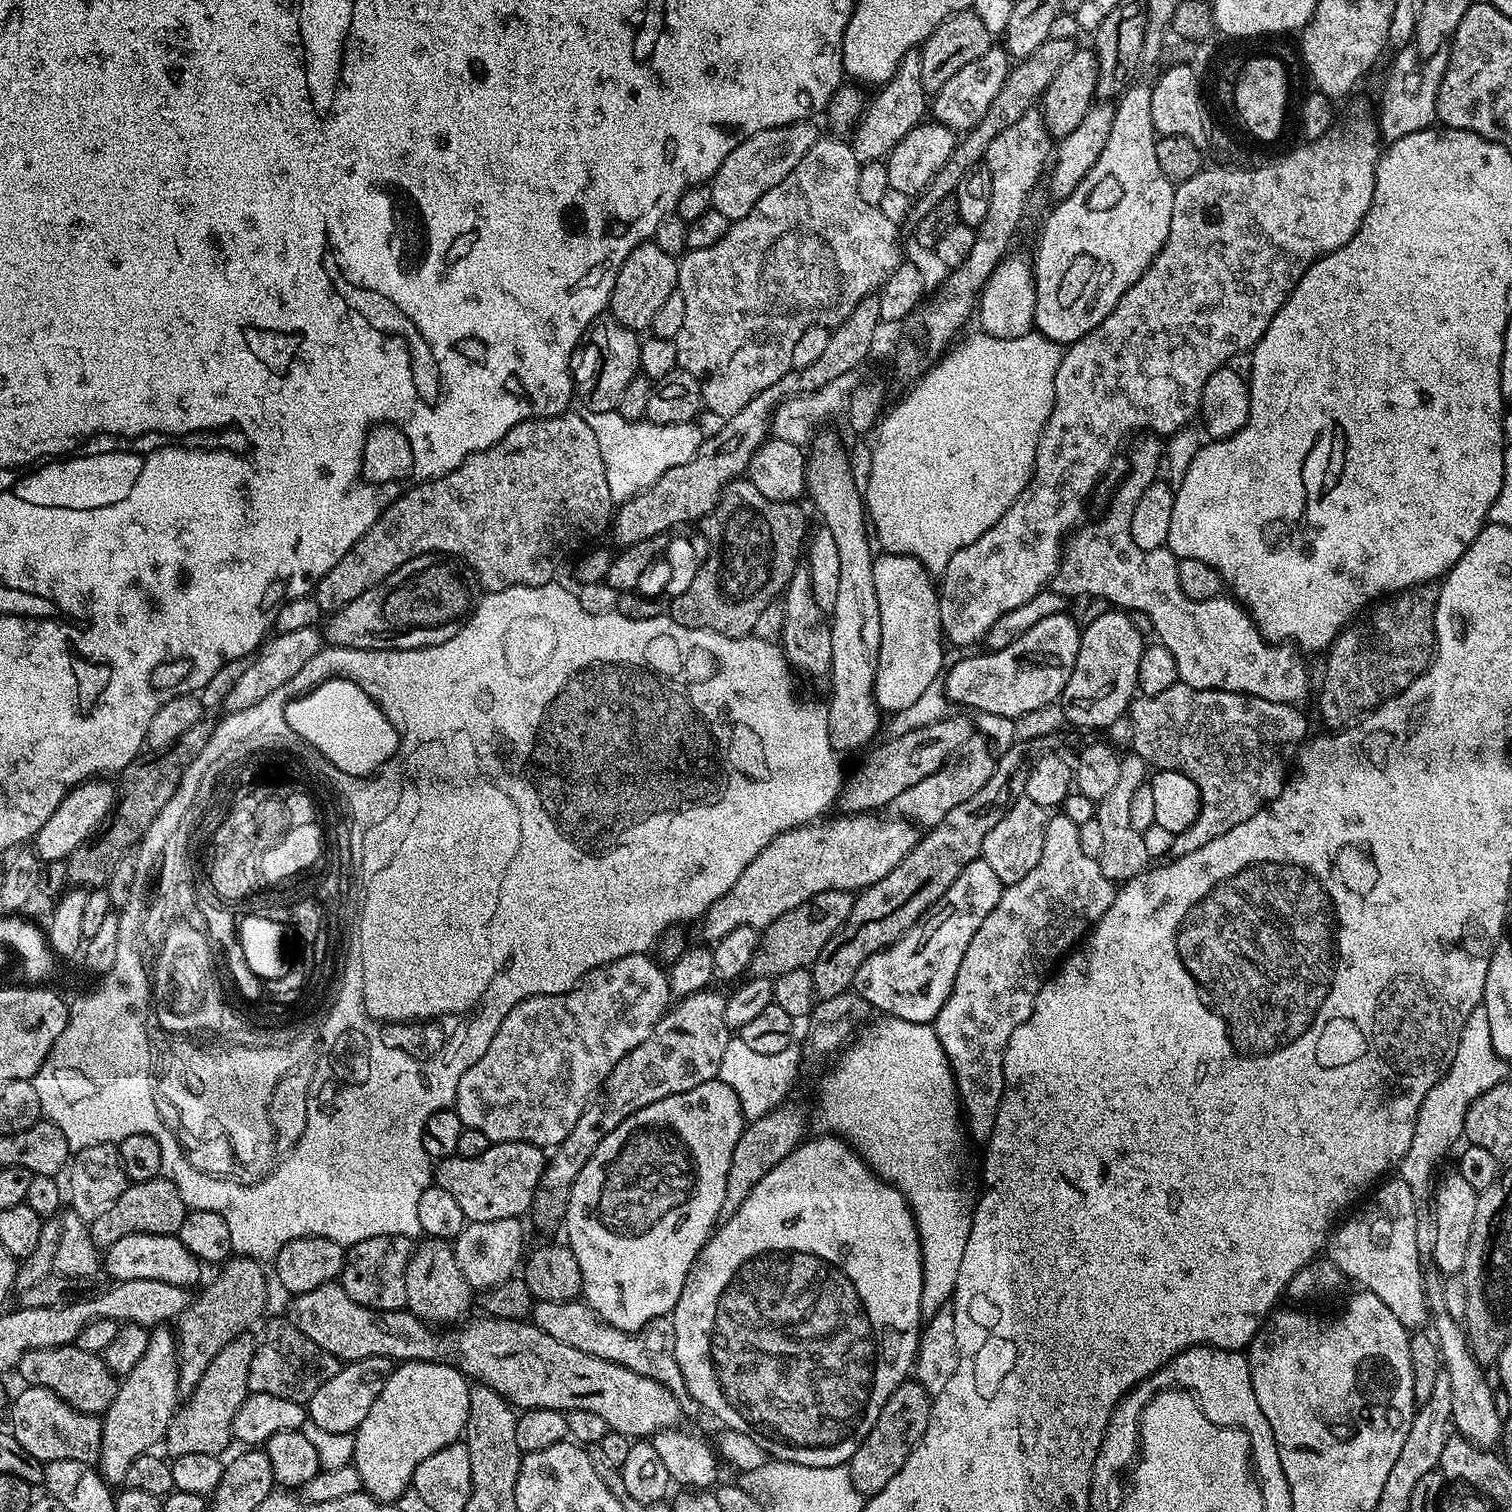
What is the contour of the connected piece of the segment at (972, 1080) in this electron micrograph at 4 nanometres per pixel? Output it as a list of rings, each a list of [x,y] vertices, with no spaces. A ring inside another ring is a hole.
[[[1063,814],[1049,815],[1038,866],[1034,866],[1034,870],[1030,870],[1022,882],[1009,884],[1001,891],[998,906],[986,914],[986,922],[982,922],[982,926],[978,926],[978,934],[970,938],[970,946],[966,946],[962,966],[958,966],[958,978],[954,978],[950,998],[946,998],[934,1021],[938,1042],[942,1042],[942,1050],[946,1050],[946,1058],[952,1063],[956,1095],[960,1097],[967,1135],[980,1142],[987,1141],[992,1135],[994,1118],[1000,1112],[1004,1093],[1002,1062],[1010,1034],[1014,1034],[1018,1026],[1032,1016],[1034,998],[1038,998],[1048,977],[1077,947],[1076,939],[1080,935],[1081,939],[1098,921],[1103,920],[1106,910],[1110,910],[1118,895],[1114,881],[1102,874],[1100,861],[1082,854],[1082,846],[1078,843],[1079,829],[1079,824],[1070,822],[1070,818]]]

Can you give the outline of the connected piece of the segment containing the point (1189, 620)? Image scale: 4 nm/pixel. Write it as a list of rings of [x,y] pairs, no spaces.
[[[1140,434],[1131,441],[1131,448],[1128,477],[1117,486],[1108,504],[1108,513],[1101,520],[1085,523],[1071,533],[1052,579],[1051,591],[1065,598],[1101,596],[1117,609],[1141,612],[1152,623],[1155,639],[1174,654],[1181,684],[1198,690],[1261,696],[1266,702],[1303,705],[1308,696],[1308,668],[1304,665],[1305,657],[1291,643],[1265,640],[1247,608],[1227,595],[1221,594],[1206,602],[1186,598],[1182,586],[1178,586],[1178,558],[1174,553],[1166,546],[1142,550],[1134,542],[1130,522],[1138,498],[1146,494],[1151,484],[1157,483],[1159,476],[1156,475],[1162,472],[1165,459],[1165,445],[1155,434]]]

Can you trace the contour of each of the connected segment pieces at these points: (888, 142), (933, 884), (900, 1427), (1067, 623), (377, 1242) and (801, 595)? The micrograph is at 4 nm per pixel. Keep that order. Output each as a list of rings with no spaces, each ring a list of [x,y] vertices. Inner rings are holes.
[[[919,51],[907,52],[902,62],[896,67],[896,72],[885,84],[879,85],[876,97],[867,101],[863,115],[851,133],[850,143],[854,150],[854,158],[859,164],[884,160],[918,126],[930,108],[929,93],[922,86],[922,58]]]
[[[1053,737],[1036,738],[1034,740],[1016,740],[1009,748],[999,753],[994,774],[978,794],[966,798],[959,806],[954,806],[933,828],[927,829],[917,839],[915,846],[876,884],[863,889],[853,899],[850,918],[840,927],[840,932],[822,946],[822,954],[810,969],[814,978],[814,990],[819,999],[834,998],[834,994],[842,994],[853,987],[858,966],[870,958],[870,954],[878,954],[889,948],[920,921],[924,913],[932,909],[950,890],[950,886],[970,866],[970,862],[981,859],[982,842],[986,842],[986,834],[1002,822],[1006,810],[1012,805],[1012,772],[1027,769],[1038,757],[1053,751]]]
[[[914,1378],[903,1380],[894,1394],[886,1398],[870,1434],[866,1434],[866,1438],[860,1443],[858,1450],[854,1450],[852,1459],[847,1463],[850,1482],[861,1496],[867,1498],[878,1494],[878,1490],[882,1490],[882,1486],[886,1486],[886,1482],[890,1482],[890,1478],[894,1478],[894,1474],[902,1470],[906,1458],[912,1456],[914,1446],[922,1438],[922,1434],[926,1434],[932,1402],[933,1397]]]
[[[1067,611],[1052,614],[1050,618],[1042,618],[1026,634],[1022,634],[1010,646],[997,652],[985,651],[984,656],[965,655],[957,664],[947,669],[944,676],[944,686],[947,697],[953,705],[965,704],[969,710],[988,711],[990,714],[1004,715],[1011,718],[1027,714],[1030,710],[1038,710],[1038,706],[1046,706],[1059,701],[1064,692],[1066,682],[1070,682],[1070,674],[1074,662],[1078,658],[1080,645],[1081,625],[1076,625],[1076,620],[1068,616]]]
[[[407,1236],[366,1238],[344,1253],[344,1268],[338,1283],[362,1306],[374,1312],[398,1312],[406,1305],[406,1268],[412,1257],[413,1241]]]
[[[796,567],[788,587],[782,593],[782,603],[784,606],[784,635],[782,637],[784,657],[788,659],[789,665],[797,673],[800,671],[805,672],[808,676],[827,677],[832,671],[832,625],[829,617],[818,606],[818,602],[814,602],[814,590],[810,584],[810,574],[807,567]]]

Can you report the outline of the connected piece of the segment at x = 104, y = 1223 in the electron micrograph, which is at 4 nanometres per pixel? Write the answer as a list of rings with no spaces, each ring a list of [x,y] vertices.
[[[165,1178],[132,1182],[122,1194],[122,1198],[118,1198],[118,1202],[114,1202],[110,1210],[106,1210],[106,1214],[98,1214],[98,1218],[91,1220],[92,1240],[97,1249],[106,1250],[114,1246],[118,1238],[126,1238],[130,1234],[175,1236],[189,1211],[182,1202],[182,1194],[178,1194],[178,1186],[174,1186],[174,1182]]]

